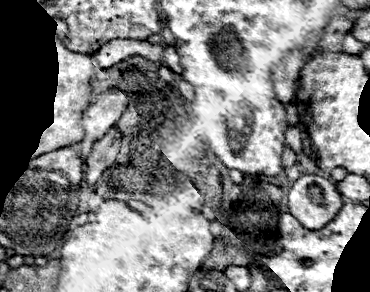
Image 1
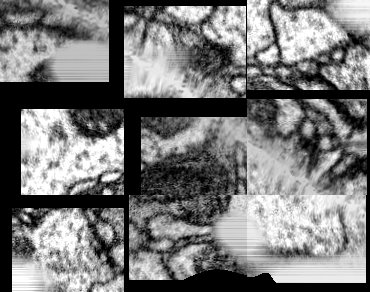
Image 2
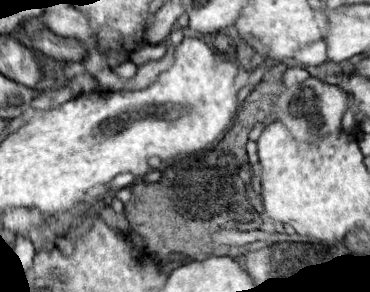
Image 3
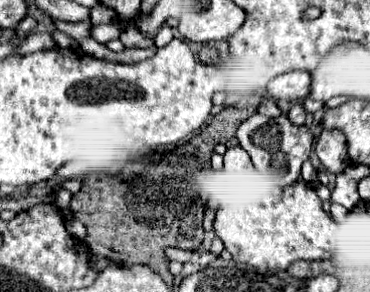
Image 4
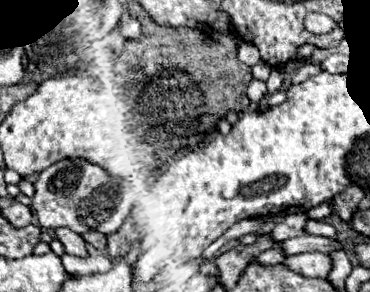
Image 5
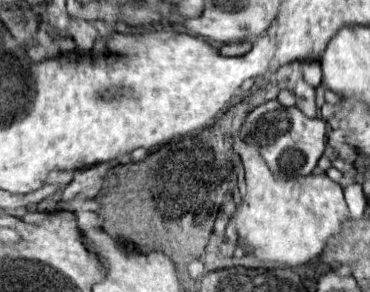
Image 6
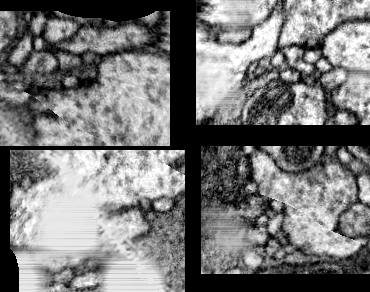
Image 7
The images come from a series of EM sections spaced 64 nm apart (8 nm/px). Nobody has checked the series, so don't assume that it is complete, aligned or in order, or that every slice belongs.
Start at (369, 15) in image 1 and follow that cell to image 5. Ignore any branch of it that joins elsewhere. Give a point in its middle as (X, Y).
(305, 243)

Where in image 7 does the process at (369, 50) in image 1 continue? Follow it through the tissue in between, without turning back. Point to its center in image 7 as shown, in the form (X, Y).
(56, 31)

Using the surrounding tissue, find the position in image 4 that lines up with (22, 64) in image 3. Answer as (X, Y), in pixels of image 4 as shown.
(7, 7)

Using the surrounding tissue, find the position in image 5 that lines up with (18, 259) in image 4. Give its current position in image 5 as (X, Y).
(285, 11)

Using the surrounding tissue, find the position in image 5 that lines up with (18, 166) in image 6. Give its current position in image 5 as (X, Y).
(332, 99)

